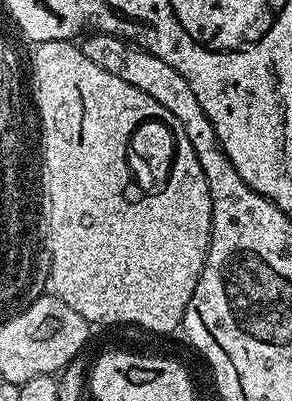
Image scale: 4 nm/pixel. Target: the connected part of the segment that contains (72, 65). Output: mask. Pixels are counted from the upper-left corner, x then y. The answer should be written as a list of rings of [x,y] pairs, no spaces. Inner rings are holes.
[[[45,41],[34,50],[29,82],[39,96],[47,128],[54,240],[49,257],[54,294],[91,325],[128,323],[155,335],[178,332],[205,265],[213,217],[209,181],[205,181],[201,161],[197,161],[181,121],[165,105],[157,105],[149,93],[89,61],[82,46],[74,42]]]

